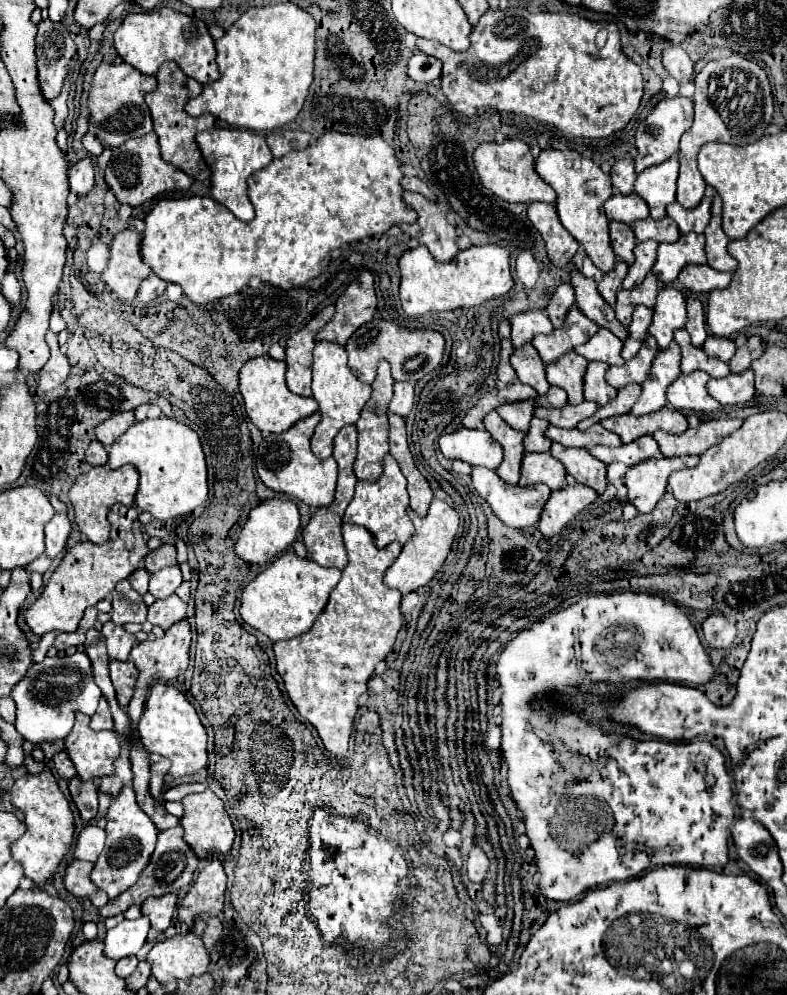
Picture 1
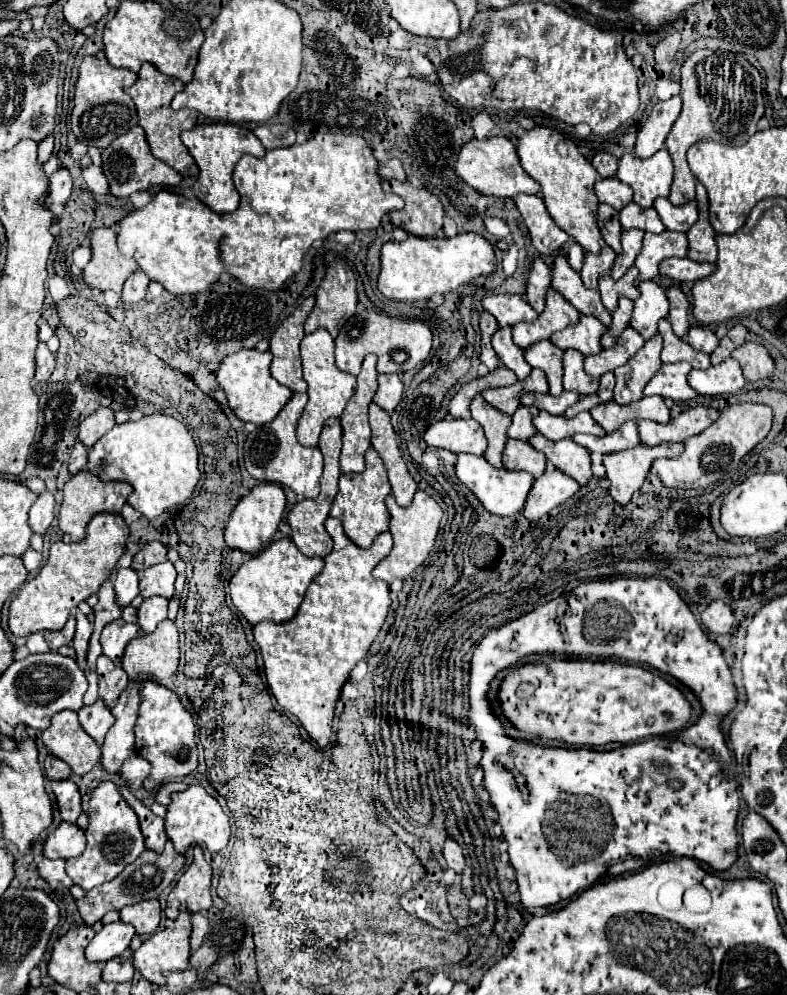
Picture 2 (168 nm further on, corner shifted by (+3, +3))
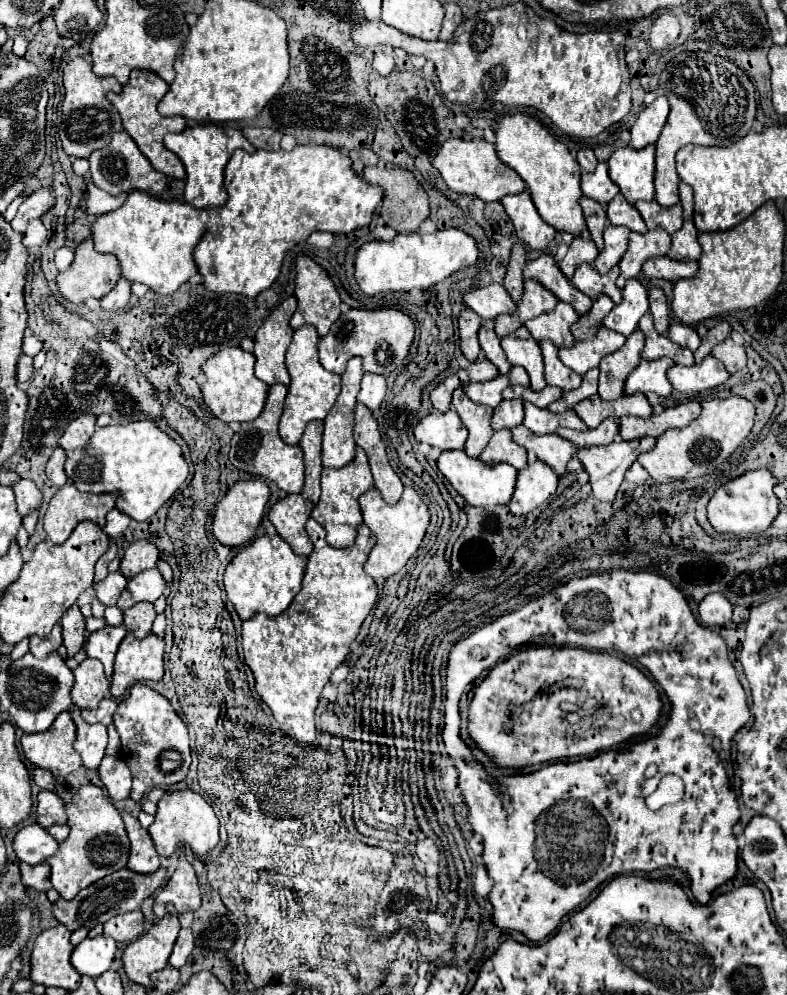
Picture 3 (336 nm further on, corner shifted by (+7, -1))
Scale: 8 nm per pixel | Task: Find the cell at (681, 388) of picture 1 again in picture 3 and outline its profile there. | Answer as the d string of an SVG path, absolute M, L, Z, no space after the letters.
M668 358L640 360L640 364L628 374L628 380L624 382L624 394L656 392L660 398L670 396L672 384L666 378L666 370L670 366L674 366L674 362Z

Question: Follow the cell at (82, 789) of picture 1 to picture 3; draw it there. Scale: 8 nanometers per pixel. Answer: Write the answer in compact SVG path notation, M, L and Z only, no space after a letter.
M48 790L38 792L34 814L36 814L36 822L44 828L52 824L66 824L64 802L58 798L58 794L48 792Z

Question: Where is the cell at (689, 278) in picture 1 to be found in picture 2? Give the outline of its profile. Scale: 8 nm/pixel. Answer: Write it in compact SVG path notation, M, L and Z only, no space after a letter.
M668 258L660 264L660 274L676 282L696 282L700 278L708 278L716 270L716 264L700 264L690 258Z

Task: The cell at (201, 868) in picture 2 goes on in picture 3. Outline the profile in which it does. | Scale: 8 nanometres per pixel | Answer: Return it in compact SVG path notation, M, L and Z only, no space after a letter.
M180 856L176 872L172 874L172 878L166 882L166 886L158 892L154 900L154 914L158 918L166 914L166 902L172 902L178 914L200 908L200 886L198 886L194 868L184 856Z

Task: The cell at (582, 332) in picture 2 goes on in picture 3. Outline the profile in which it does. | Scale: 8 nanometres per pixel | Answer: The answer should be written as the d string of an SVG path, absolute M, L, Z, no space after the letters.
M558 302L552 312L544 312L532 320L526 320L526 328L536 340L550 340L556 346L572 346L574 336L570 326L578 320L578 314L570 304Z

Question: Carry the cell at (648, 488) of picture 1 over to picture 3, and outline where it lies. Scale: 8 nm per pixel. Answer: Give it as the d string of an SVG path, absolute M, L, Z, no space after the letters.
M644 436L638 440L614 440L606 446L592 446L592 448L578 448L576 456L580 458L584 470L590 476L590 486L594 498L602 502L612 502L626 470L638 458L638 454L648 452L656 440L652 436Z

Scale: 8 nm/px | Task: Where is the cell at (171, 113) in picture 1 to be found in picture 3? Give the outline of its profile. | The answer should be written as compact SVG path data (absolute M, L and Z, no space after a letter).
M132 70L130 74L130 80L128 84L122 88L120 94L114 94L114 92L108 92L108 100L110 104L120 112L120 118L122 118L122 124L124 124L124 130L128 130L128 134L132 136L132 140L136 142L136 146L140 148L140 152L150 160L150 164L164 172L166 176L174 176L174 178L184 178L186 172L184 172L184 166L180 162L180 158L166 150L164 144L162 144L162 138L167 133L178 133L186 128L186 121L179 116L164 117L158 114L156 110L156 104L160 102L160 98L168 92L168 84L156 76L154 72L150 70Z

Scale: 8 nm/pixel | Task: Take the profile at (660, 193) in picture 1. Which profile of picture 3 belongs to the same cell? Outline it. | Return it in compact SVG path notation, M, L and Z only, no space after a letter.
M624 146L608 160L608 174L620 192L634 204L636 200L654 200L654 146L640 150Z

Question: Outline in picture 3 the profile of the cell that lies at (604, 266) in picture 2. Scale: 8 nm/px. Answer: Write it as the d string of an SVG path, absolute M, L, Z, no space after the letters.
M576 236L566 252L566 256L558 262L558 268L562 270L562 274L566 278L572 278L574 270L578 264L586 262L586 264L592 264L598 256L598 248L594 246L594 242L590 238L584 238L584 236Z

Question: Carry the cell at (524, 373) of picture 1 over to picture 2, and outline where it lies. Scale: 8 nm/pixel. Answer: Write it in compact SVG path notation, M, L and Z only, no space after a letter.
M500 328L492 338L492 346L504 366L508 366L520 380L528 378L528 372L532 372L532 366L524 360L522 348L514 344L510 328Z

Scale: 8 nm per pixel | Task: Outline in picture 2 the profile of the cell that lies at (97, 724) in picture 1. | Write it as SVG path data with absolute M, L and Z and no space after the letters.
M98 698L94 704L80 708L80 710L78 710L78 716L80 716L82 728L84 728L98 744L102 744L108 728L114 724L114 716L112 716L110 708Z

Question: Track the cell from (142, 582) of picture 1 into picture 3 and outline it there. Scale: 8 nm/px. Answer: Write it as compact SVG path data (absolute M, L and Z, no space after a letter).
M112 572L112 574L108 574L104 580L94 582L96 598L98 598L104 606L114 606L116 600L120 598L124 586L126 586L126 578L124 578L120 572Z

